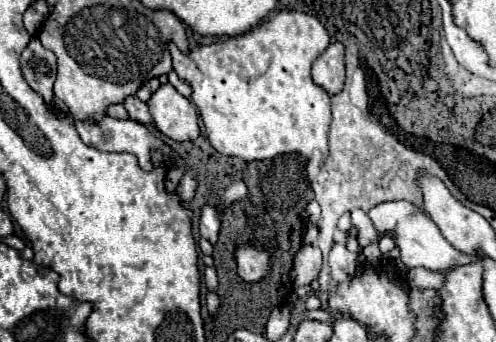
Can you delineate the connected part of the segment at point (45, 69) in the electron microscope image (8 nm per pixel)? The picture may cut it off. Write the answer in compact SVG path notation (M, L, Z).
M32 38L20 56L20 68L32 90L42 94L46 102L52 102L54 80L56 80L56 56L46 50L38 38Z

